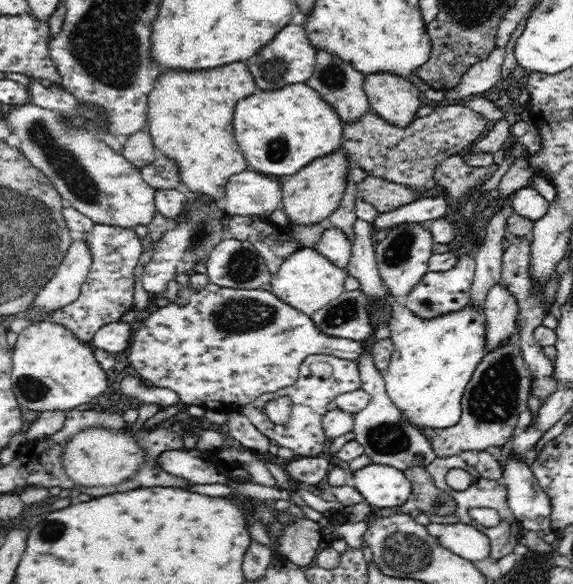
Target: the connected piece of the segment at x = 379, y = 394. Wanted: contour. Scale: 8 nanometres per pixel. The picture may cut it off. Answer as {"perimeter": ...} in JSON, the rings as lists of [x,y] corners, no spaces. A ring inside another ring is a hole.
{"perimeter":[[[368,351],[357,360],[359,362],[361,389],[370,395],[370,402],[354,416],[354,438],[364,447],[364,455],[370,459],[370,464],[392,466],[405,471],[413,466],[428,466],[437,454],[431,442],[422,433],[422,430],[408,425],[398,407],[386,392],[385,381],[382,372],[374,367],[372,353]]]}

